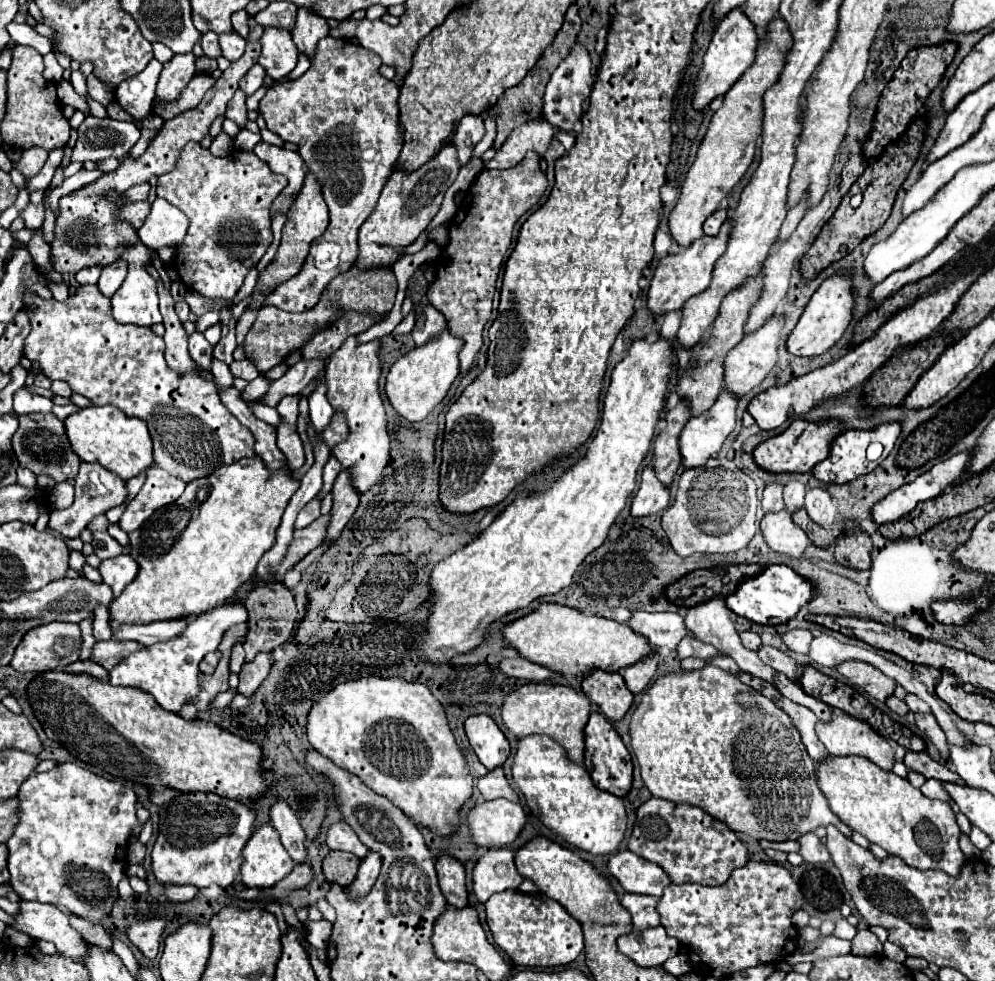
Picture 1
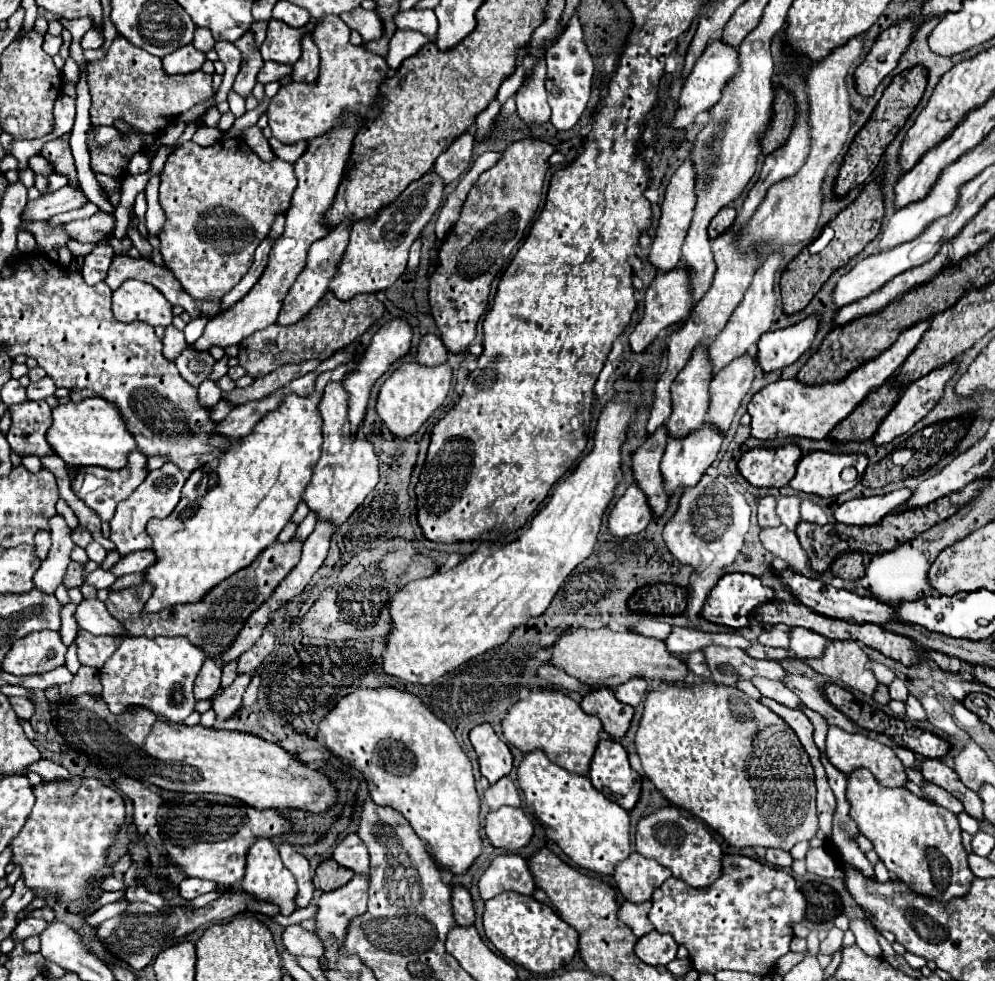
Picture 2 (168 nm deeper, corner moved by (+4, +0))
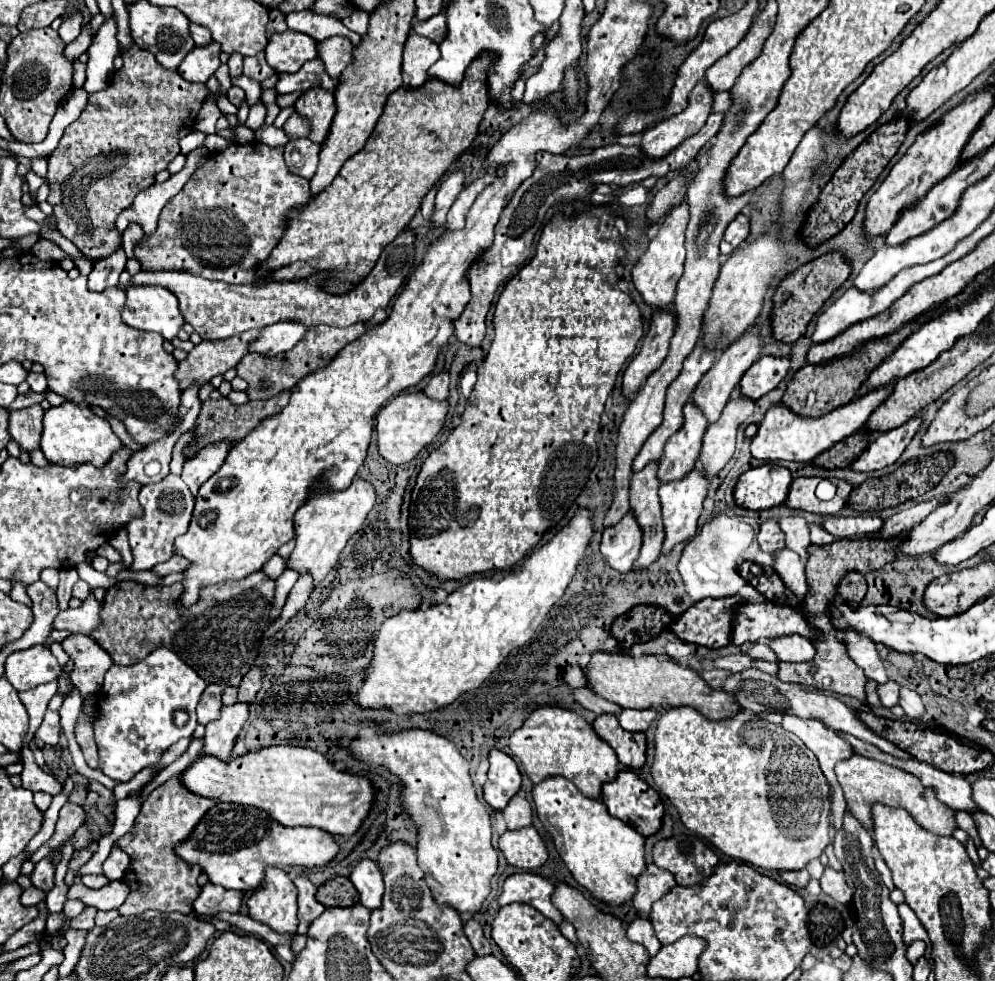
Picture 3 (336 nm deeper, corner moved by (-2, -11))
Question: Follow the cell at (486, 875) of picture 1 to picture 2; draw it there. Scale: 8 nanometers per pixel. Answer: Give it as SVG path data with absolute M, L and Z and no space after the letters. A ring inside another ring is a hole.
M502 854L492 860L488 870L482 874L480 882L482 900L490 900L506 890L532 896L536 890L534 876L528 870L528 862L518 854Z

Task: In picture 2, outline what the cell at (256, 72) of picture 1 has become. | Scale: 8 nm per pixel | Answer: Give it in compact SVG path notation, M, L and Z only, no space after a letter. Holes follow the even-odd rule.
M266 62L262 72L258 74L258 82L278 82L282 80L284 76L290 76L292 74L292 64L278 64L278 62Z

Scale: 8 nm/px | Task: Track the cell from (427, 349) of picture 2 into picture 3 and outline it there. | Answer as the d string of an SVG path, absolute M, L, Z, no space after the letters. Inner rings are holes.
M444 369L444 371L440 371L440 373L436 373L436 375L430 377L430 381L428 381L428 385L424 387L424 391L426 391L428 397L432 397L432 399L446 399L446 397L448 397L448 383L450 383L448 371Z

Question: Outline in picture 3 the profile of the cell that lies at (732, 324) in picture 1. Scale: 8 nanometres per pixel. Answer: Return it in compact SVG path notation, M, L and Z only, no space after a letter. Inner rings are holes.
M692 399L684 405L684 427L668 439L664 447L664 455L660 457L658 479L662 483L682 479L688 471L694 469L694 463L702 449L702 437L708 429L708 419L700 415L700 409Z

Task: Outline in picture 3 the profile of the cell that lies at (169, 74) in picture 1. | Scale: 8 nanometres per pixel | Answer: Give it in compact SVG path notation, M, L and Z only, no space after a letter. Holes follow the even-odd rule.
M212 41L206 47L194 47L184 61L178 67L178 73L186 79L186 81L196 81L196 83L206 83L214 71L220 65L220 45L216 41Z

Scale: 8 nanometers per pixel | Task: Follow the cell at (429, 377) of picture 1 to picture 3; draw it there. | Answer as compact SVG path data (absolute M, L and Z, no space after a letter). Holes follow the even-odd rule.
M424 391L398 393L376 415L376 435L378 435L380 455L394 465L402 465L402 463L412 461L440 433L440 429L444 427L446 413L448 413L446 399L444 399L444 403L440 403L438 399L428 399L428 395Z

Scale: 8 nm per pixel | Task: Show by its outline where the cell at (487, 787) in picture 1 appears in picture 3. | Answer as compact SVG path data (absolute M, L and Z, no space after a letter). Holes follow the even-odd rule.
M514 795L508 805L502 809L502 817L508 825L508 829L520 829L526 825L532 825L532 807L522 795Z

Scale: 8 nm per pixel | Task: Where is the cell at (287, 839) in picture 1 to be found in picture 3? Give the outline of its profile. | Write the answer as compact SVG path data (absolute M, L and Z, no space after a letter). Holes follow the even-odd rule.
M298 875L294 879L294 885L298 887L298 935L308 933L310 923L324 911L324 905L314 897L316 885L306 875Z

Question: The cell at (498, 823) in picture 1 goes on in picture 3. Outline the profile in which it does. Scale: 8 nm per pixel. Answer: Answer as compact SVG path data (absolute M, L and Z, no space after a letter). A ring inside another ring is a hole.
M522 827L520 831L502 833L498 847L510 865L524 871L536 869L548 859L546 845L534 827Z

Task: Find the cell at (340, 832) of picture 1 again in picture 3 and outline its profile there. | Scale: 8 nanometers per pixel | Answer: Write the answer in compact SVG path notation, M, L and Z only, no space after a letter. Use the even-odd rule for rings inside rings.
M362 859L350 873L350 881L360 893L360 903L368 909L380 907L382 893L384 893L384 883L382 883L382 873L378 865L372 859Z

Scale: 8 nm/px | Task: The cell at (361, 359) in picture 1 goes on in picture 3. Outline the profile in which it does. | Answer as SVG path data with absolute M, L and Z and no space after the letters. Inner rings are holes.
M354 477L348 489L332 491L324 479L314 479L308 501L294 515L296 549L288 557L288 567L296 569L298 573L312 573L314 585L318 585L336 565L338 555L346 547L348 539L362 527L374 503L376 503L376 489L370 481Z

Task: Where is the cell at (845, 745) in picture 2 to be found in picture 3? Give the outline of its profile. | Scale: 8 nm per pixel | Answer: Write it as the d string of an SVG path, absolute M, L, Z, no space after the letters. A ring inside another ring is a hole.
M852 755L852 759L842 759L840 763L836 763L836 775L838 775L838 783L844 791L848 809L856 815L856 819L866 829L872 827L870 807L876 801L884 803L884 805L892 805L892 807L904 807L924 829L928 829L936 835L952 835L952 831L956 827L952 809L948 805L940 803L934 797L932 789L928 789L928 795L924 795L924 785L920 783L920 779L912 773L906 773L904 769L892 767L882 761L862 757L862 755Z

